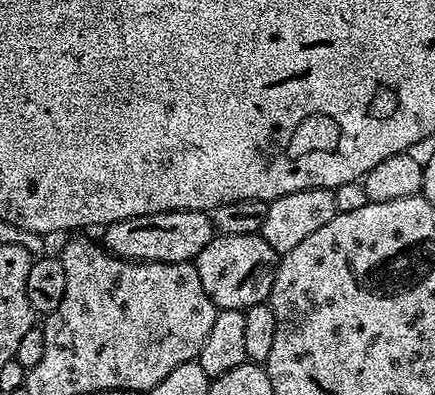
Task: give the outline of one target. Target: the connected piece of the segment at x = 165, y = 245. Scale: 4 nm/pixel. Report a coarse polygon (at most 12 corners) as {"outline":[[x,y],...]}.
{"outline":[[203,210],[131,216],[103,245],[130,262],[193,262],[215,236]]}

